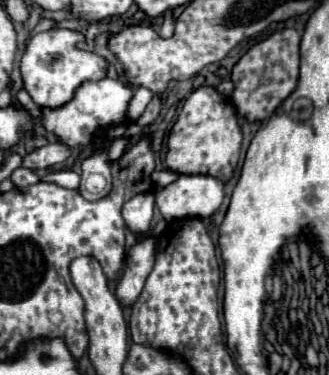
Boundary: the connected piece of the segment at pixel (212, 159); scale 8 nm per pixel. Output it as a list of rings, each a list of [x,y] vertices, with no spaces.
[[[214,89],[198,91],[188,97],[176,125],[170,131],[166,165],[176,173],[210,175],[226,183],[232,177],[232,171],[238,163],[240,145],[242,145],[242,129],[230,99],[222,97]]]

